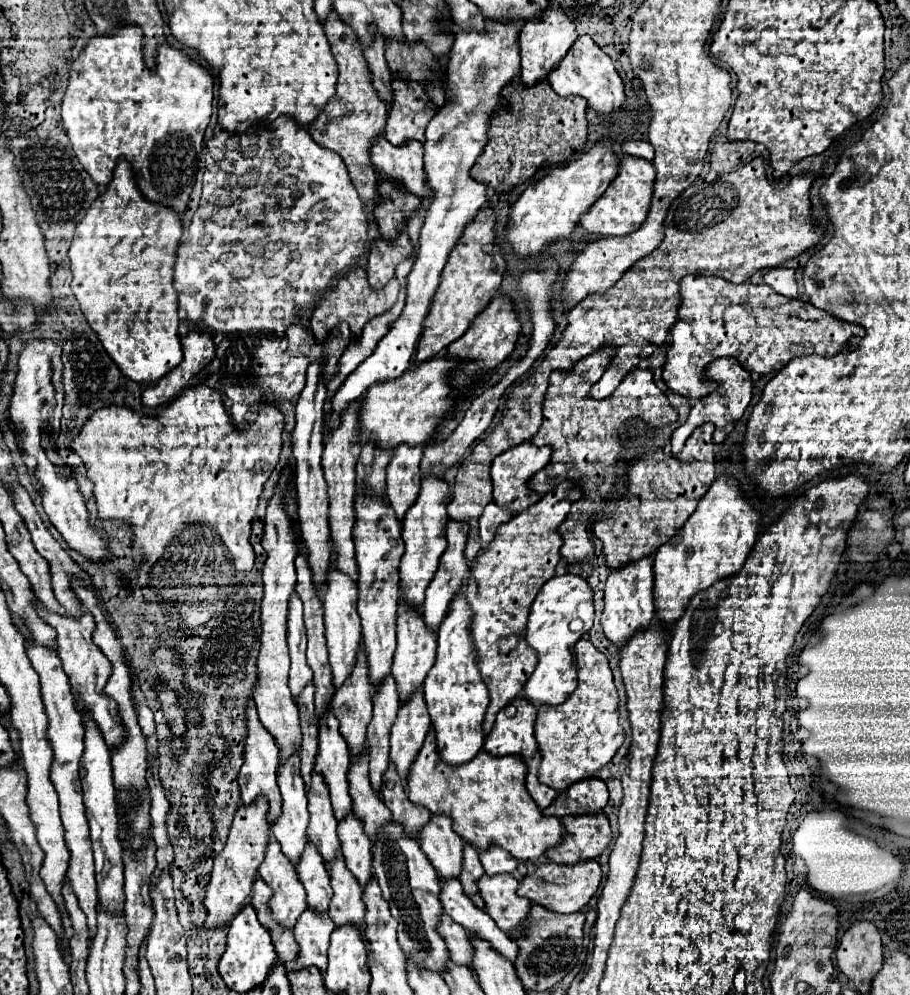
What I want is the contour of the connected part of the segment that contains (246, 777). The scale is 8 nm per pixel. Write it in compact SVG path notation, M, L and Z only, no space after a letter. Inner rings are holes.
M249 703L247 707L247 741L245 741L245 763L239 771L239 787L241 787L241 797L243 805L253 803L259 797L265 797L269 801L269 811L267 811L267 821L269 825L277 821L277 815L281 815L281 793L277 785L277 769L279 769L279 747L271 733L261 725L255 703Z

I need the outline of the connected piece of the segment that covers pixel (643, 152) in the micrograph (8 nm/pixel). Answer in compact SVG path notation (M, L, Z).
M623 141L621 149L623 153L633 155L633 157L643 157L647 161L653 159L653 147L647 141Z

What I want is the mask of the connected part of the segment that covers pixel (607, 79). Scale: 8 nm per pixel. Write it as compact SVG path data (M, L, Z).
M589 35L579 37L573 47L569 49L569 53L565 55L565 59L549 73L551 87L555 89L557 95L561 97L569 97L569 95L581 95L587 99L589 107L599 113L599 115L609 115L613 113L617 107L621 107L625 103L625 85L611 61L611 57L601 51L593 39Z

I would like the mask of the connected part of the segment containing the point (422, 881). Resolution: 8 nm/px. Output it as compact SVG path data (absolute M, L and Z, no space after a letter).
M389 823L373 841L373 873L379 881L385 901L391 905L391 915L399 923L397 933L403 953L417 963L417 967L425 967L443 975L449 963L449 949L437 931L439 917L445 913L439 899L441 883L437 871L421 851L419 841L405 837L397 823Z

